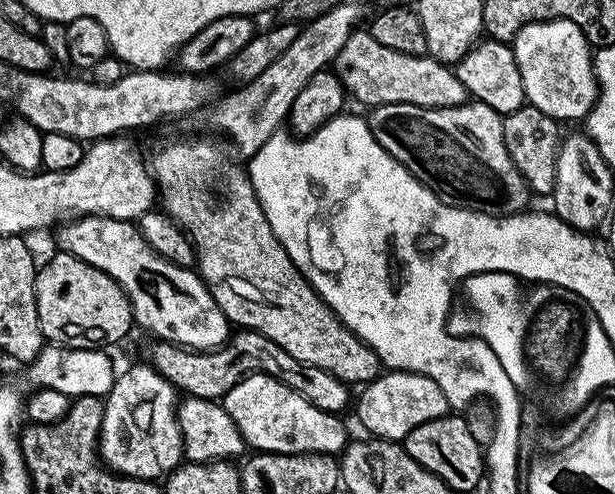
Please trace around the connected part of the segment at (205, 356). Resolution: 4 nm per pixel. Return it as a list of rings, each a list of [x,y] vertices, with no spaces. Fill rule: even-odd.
[[[238,329],[224,346],[216,350],[191,350],[184,346],[177,346],[174,342],[160,340],[152,343],[148,361],[152,367],[166,378],[178,391],[184,392],[191,398],[224,399],[235,384],[239,384],[248,374],[266,374],[283,384],[287,384],[295,392],[299,392],[307,400],[315,404],[315,408],[323,408],[323,412],[340,415],[345,405],[350,405],[350,387],[340,382],[334,374],[328,374],[323,368],[315,368],[306,362],[295,360],[275,340],[267,340],[254,330]]]

